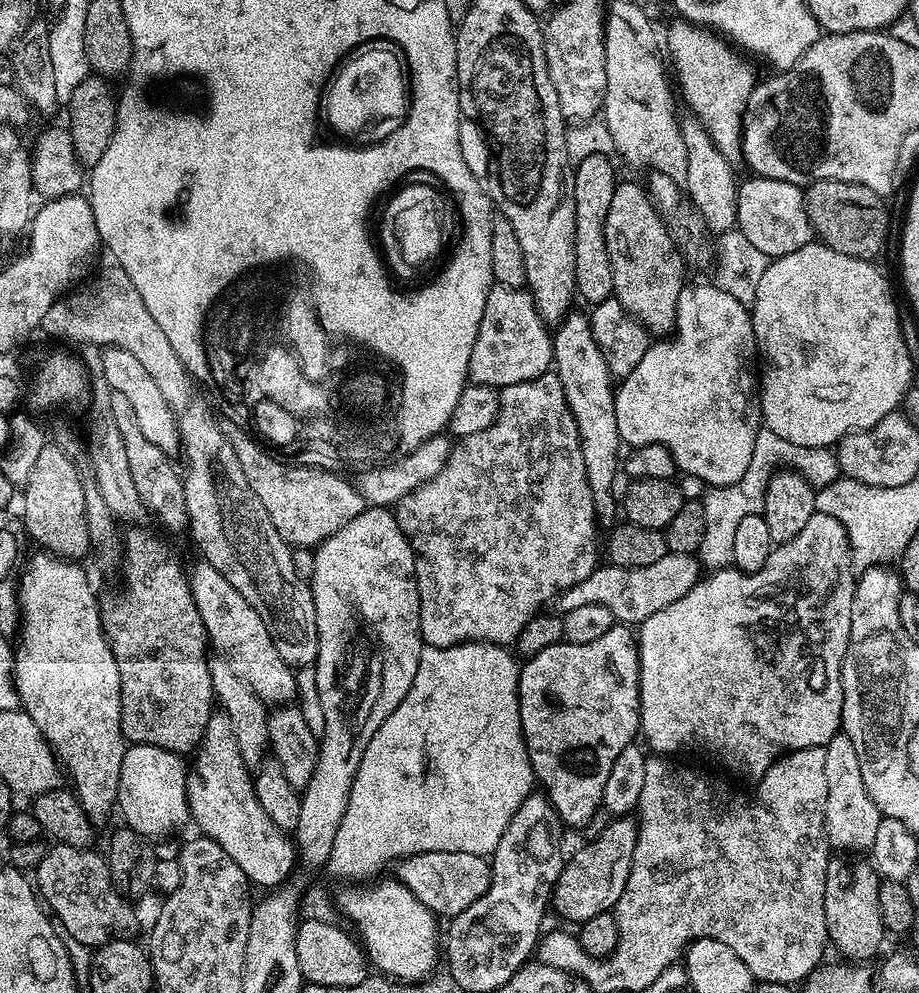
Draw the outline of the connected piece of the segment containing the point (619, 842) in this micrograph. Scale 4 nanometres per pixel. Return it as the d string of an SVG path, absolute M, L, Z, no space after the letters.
M614 818L596 840L587 841L566 863L555 888L552 889L551 907L568 920L583 922L594 914L612 912L615 904L625 899L628 879L634 862L634 846L638 842L638 824L632 818Z

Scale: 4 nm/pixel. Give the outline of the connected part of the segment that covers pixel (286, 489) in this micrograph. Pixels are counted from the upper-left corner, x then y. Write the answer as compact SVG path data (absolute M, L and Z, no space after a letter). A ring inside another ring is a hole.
M235 422L223 425L228 435L230 446L234 446L234 454L238 454L238 462L242 466L242 474L246 474L246 482L250 482L250 490L266 506L266 514L270 514L270 522L274 522L274 530L292 548L315 549L330 534L342 530L350 518L358 518L366 507L360 497L357 485L343 480L343 475L335 471L325 470L319 466L299 466L291 468L291 463L271 456L262 446L253 442L252 437Z

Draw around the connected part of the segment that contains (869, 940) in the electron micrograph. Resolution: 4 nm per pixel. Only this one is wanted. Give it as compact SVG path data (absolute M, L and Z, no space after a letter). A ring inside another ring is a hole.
M836 854L828 861L824 895L828 938L831 947L834 946L842 955L849 956L849 958L844 957L849 961L868 962L886 938L878 904L880 883L880 876L867 859L853 858L848 854Z

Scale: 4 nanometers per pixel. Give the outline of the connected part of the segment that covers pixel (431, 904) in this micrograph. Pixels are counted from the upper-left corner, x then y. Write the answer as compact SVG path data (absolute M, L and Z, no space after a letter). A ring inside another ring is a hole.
M470 851L423 852L403 857L395 863L395 868L395 879L440 918L451 918L462 913L489 889L492 881L491 861L481 853Z

